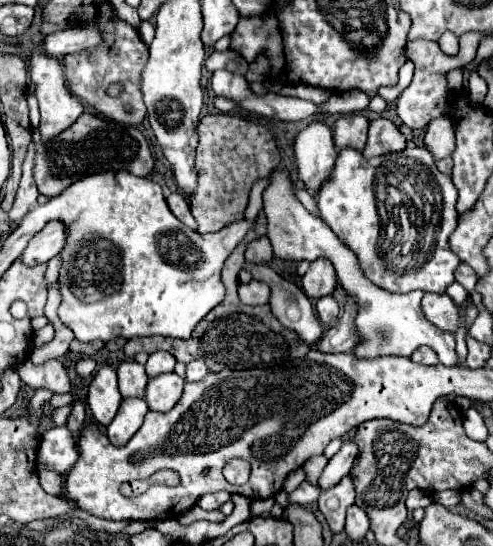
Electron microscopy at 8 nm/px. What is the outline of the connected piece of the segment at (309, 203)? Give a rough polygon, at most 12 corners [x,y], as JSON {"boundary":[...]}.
{"boundary":[[294,184],[296,198],[306,210],[318,214],[316,200],[302,188]]}

